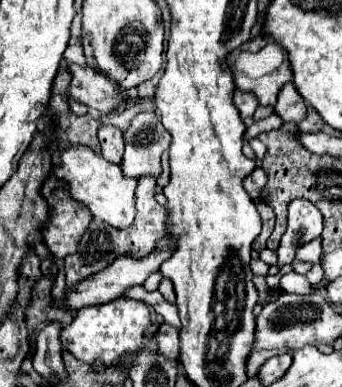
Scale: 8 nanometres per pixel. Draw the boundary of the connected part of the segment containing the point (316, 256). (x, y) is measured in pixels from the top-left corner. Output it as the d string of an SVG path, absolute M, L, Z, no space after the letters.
M321 238L300 245L297 248L295 258L310 263L319 263L321 256Z

